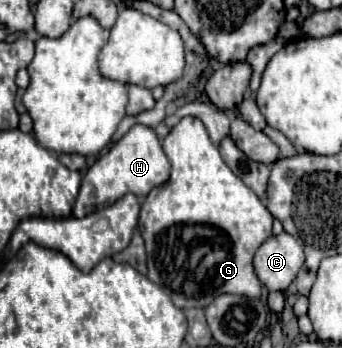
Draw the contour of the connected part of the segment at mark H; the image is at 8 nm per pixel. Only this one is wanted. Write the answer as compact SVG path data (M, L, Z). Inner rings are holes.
M135 124L119 142L113 144L109 154L101 156L89 168L89 172L85 174L85 178L81 182L79 198L73 208L73 216L83 218L89 212L89 208L95 208L97 204L101 204L101 208L109 206L115 200L123 198L127 192L131 192L135 196L147 196L153 188L167 182L169 170L171 170L171 164L159 144L157 134L147 126Z

